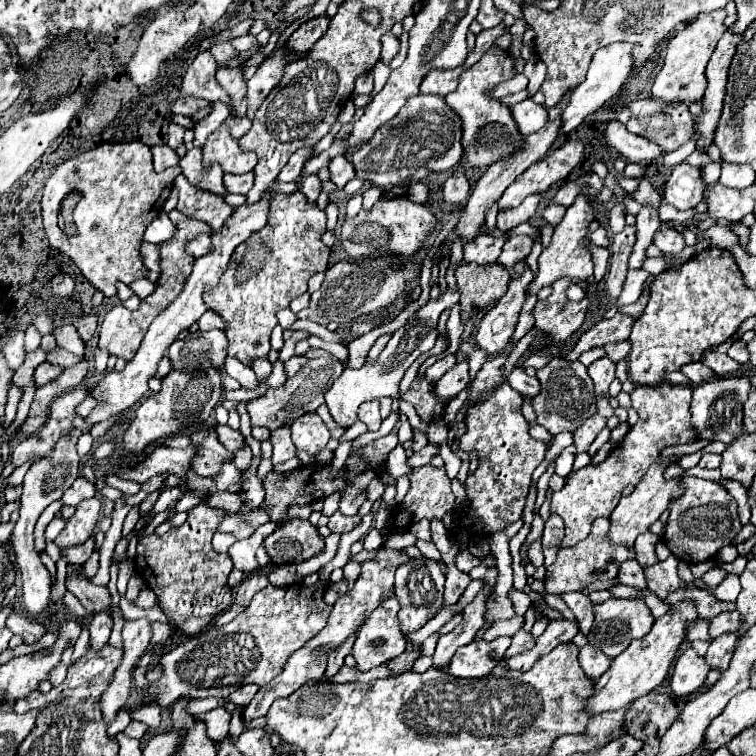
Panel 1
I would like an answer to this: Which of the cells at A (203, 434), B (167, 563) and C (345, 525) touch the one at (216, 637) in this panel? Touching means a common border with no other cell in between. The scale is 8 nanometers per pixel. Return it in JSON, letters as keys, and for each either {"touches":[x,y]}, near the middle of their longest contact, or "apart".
{"A":"apart","B":{"touches":[198,633]},"C":{"touches":[353,528]}}

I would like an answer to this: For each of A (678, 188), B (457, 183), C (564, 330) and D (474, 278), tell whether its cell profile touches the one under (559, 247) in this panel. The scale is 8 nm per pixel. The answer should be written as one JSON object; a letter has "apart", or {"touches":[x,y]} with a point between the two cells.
{"A":"apart","B":"apart","C":{"touches":[567,277]},"D":"apart"}

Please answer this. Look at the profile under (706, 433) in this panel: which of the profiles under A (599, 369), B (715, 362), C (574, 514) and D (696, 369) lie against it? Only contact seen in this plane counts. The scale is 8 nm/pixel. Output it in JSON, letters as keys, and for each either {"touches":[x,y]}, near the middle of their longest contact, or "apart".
{"A":"apart","B":{"touches":[726,377]},"C":{"touches":[690,414]},"D":{"touches":[704,381]}}

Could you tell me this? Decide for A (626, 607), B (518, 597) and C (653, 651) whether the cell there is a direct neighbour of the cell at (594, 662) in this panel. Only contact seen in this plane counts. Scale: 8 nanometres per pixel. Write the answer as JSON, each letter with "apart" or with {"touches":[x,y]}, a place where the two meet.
{"A":{"touches":[600,650]},"B":"apart","C":{"touches":[604,671]}}

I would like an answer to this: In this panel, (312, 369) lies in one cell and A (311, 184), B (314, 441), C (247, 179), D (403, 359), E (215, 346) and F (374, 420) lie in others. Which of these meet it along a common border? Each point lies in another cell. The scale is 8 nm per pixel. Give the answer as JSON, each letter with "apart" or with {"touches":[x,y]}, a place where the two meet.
{"A":"apart","B":{"touches":[302,415]},"C":"apart","D":{"touches":[332,383]},"E":"apart","F":"apart"}

